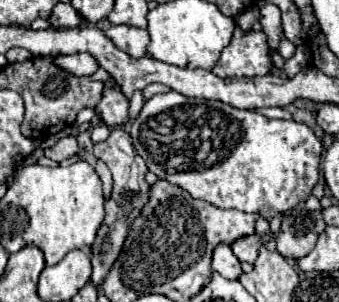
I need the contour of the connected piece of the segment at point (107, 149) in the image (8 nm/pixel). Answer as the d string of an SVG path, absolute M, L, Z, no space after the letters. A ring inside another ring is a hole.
M120 127L112 129L112 133L106 141L94 145L94 155L108 165L108 169L112 171L112 177L114 177L114 189L112 189L110 201L106 201L106 217L104 217L104 223L96 235L94 245L92 245L92 257L90 257L92 267L94 267L92 283L96 285L96 283L102 283L102 279L108 275L112 263L120 255L120 249L126 239L130 223L140 215L144 203L148 201L150 185L144 181L144 173L148 171L148 167L146 167L144 159L140 155L136 155L136 149L132 145L128 129L120 129Z

